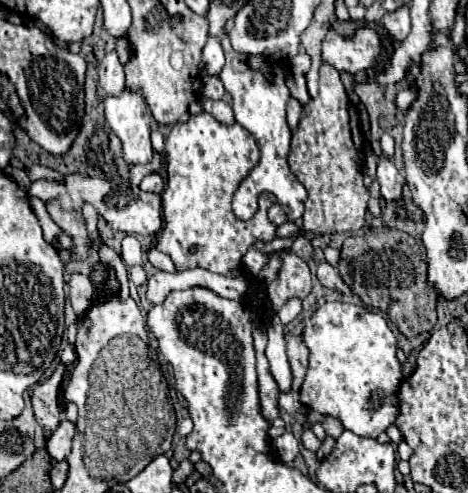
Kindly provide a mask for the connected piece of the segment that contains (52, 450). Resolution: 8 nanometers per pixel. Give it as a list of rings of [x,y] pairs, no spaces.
[[[61,421],[61,425],[55,429],[51,439],[47,441],[47,453],[51,457],[51,463],[63,461],[71,451],[71,439],[75,435],[75,425],[71,421]]]

